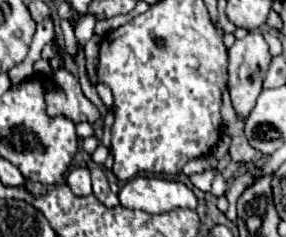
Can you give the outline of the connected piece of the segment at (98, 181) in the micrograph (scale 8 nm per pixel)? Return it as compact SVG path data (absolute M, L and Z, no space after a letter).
M96 166L90 174L92 174L94 196L96 196L104 206L108 206L108 208L118 206L118 196L112 194L112 190L110 190L110 186L108 186L108 180L106 180L106 176L104 176L104 172L102 172L102 168Z

